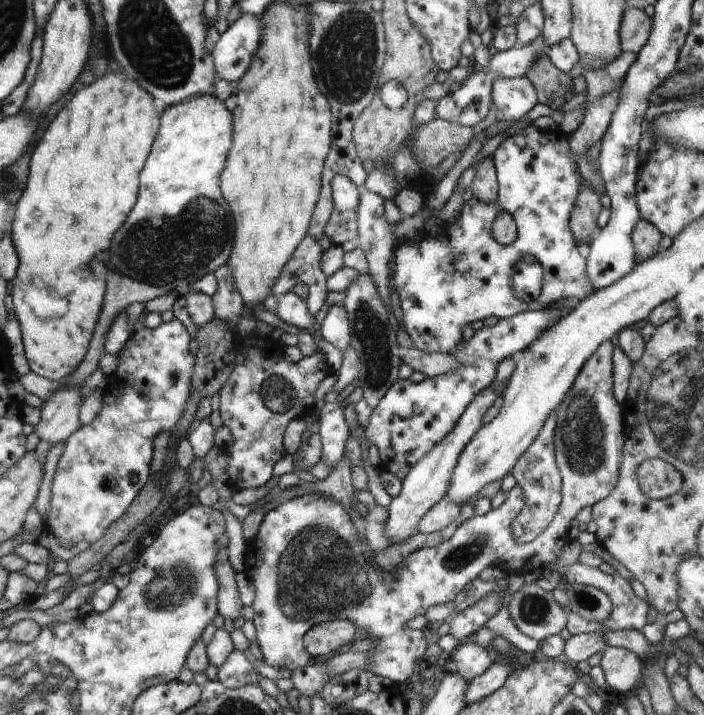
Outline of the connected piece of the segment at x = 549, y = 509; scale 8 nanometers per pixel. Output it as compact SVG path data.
M558 408L552 410L552 414L546 418L546 422L540 430L538 436L528 450L520 456L518 462L512 470L512 476L516 479L517 484L522 488L525 504L521 513L514 518L513 521L513 536L518 544L531 542L537 538L552 522L558 506L561 502L561 475L558 471L558 466L555 462L555 431L556 431L556 418Z

